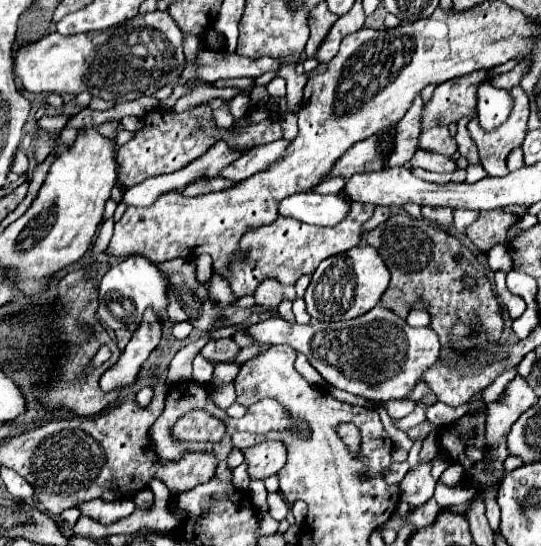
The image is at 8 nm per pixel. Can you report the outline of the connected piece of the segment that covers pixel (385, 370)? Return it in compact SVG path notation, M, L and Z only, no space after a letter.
M380 305L356 319L336 323L290 325L276 317L250 325L246 335L260 343L286 343L294 347L308 357L324 381L370 401L406 399L406 393L414 389L424 369L432 367L440 353L440 343L432 329L408 327L404 319Z

